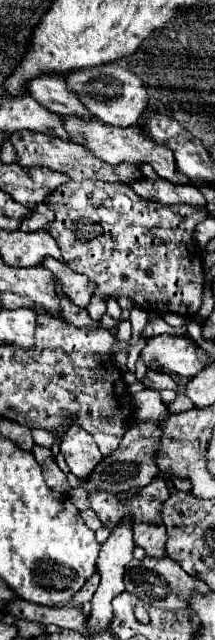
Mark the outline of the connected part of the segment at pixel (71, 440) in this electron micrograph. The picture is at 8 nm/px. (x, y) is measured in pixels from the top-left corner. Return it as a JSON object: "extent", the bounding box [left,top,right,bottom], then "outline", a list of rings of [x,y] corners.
{"extent":[59,425,103,479],"outline":[[[69,425],[69,429],[61,435],[59,445],[71,473],[81,479],[93,471],[99,459],[103,459],[93,437],[87,431],[83,431],[83,427],[79,425]]]}

